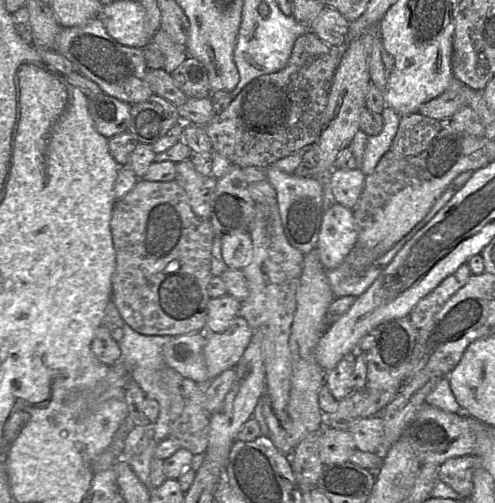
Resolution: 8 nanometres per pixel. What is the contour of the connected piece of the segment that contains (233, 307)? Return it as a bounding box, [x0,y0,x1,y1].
[205,295,240,334]

